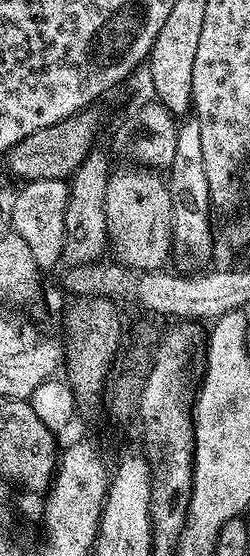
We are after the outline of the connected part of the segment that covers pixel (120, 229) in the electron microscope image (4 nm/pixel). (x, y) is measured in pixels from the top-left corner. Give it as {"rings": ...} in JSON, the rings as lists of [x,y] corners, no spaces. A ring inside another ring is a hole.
{"rings":[[[132,165],[122,171],[114,170],[109,176],[109,184],[105,190],[105,216],[107,217],[108,246],[111,248],[112,258],[125,267],[135,270],[159,271],[166,266],[169,251],[173,246],[173,197],[169,192],[169,184],[161,179],[156,170],[145,165]]]}

